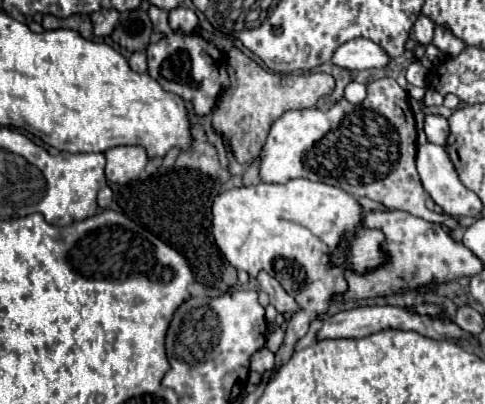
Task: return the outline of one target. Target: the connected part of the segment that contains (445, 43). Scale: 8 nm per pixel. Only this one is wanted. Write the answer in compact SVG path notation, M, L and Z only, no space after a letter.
M435 27L435 37L433 37L433 45L437 49L441 49L445 55L459 55L459 51L465 49L465 43L461 39L457 39L455 35L451 35L445 27Z

